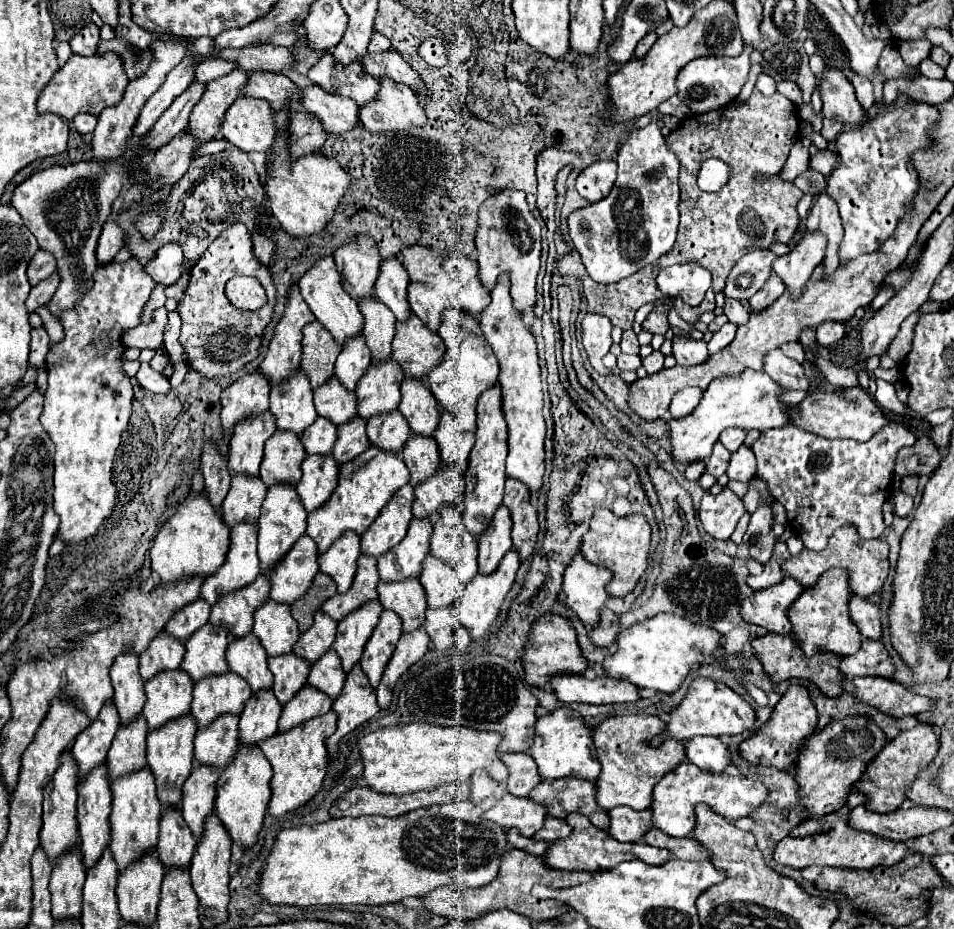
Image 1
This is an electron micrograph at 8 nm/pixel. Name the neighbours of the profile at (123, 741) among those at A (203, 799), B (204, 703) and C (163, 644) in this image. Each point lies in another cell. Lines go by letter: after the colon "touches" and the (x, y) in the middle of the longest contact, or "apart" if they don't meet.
A: apart
B: apart
C: apart

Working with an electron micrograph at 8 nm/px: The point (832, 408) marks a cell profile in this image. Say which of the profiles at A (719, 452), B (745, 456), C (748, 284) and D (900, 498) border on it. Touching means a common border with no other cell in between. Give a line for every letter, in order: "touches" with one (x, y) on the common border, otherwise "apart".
A: apart
B: apart
C: apart
D: apart

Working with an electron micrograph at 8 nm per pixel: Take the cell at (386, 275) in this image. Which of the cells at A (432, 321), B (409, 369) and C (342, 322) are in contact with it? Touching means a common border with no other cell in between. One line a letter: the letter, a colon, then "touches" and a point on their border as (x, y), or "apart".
A: touches (408, 299)
B: touches (405, 320)
C: apart

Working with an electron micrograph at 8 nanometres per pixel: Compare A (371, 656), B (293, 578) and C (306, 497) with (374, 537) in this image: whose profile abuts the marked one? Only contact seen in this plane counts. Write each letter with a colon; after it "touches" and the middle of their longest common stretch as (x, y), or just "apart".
A: apart
B: apart
C: apart

